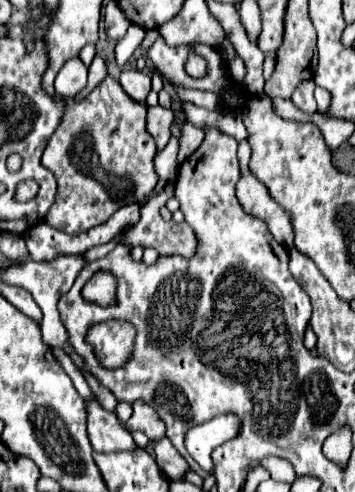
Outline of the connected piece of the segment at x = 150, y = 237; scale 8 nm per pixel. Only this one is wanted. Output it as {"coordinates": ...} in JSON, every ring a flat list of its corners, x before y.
{"coordinates":[[162,193,150,197,142,209,142,217,138,225,128,229,120,245,126,245,130,249,134,247,152,247,158,251,158,255,180,255,180,257,192,257,196,253,196,233,192,227,168,223,160,217,160,207,168,201,168,197]]}

